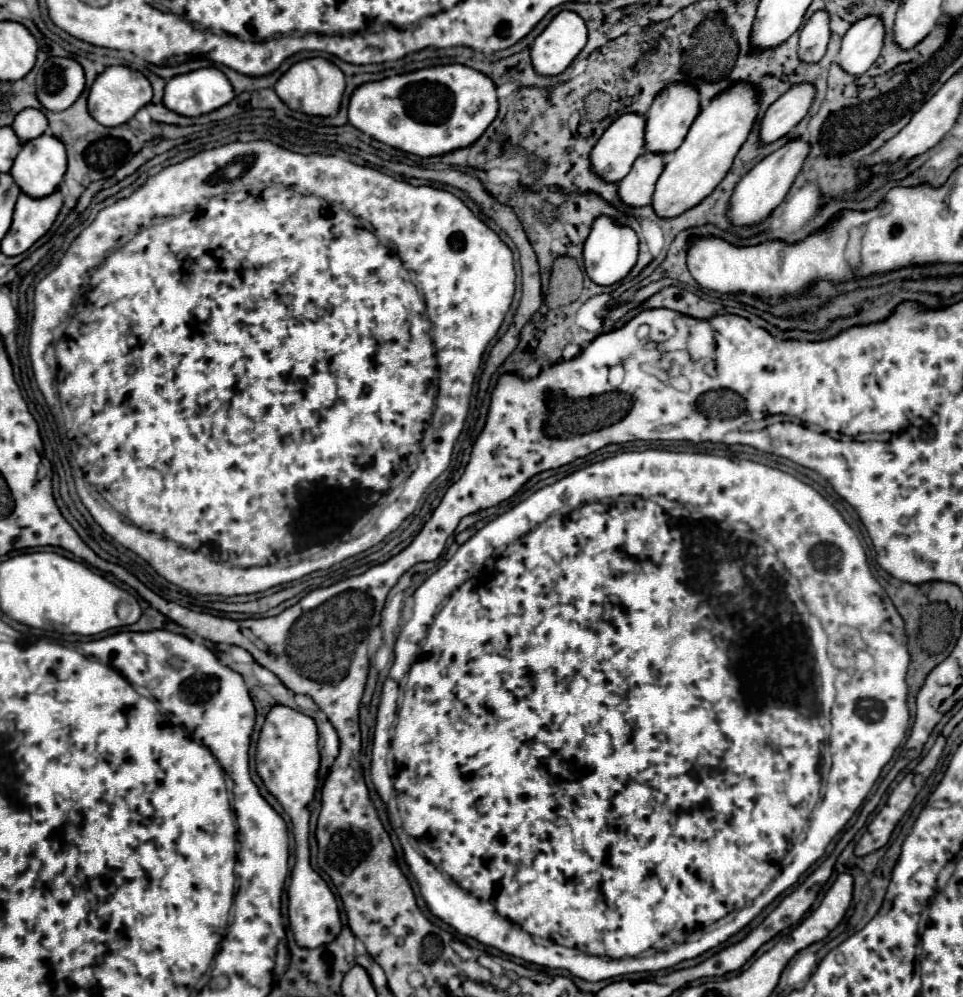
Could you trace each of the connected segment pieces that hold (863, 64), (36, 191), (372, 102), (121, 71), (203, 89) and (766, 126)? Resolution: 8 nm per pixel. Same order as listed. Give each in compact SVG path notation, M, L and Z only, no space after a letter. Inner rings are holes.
M868 15L856 21L842 37L838 63L844 71L860 75L872 67L884 47L884 21L878 15Z
M40 135L34 141L26 141L22 145L22 151L18 153L18 157L14 159L14 165L10 169L10 175L14 177L14 181L18 183L18 187L22 189L22 193L30 195L30 197L46 197L52 191L58 189L58 185L62 183L62 177L66 173L66 151L60 139L56 139L54 135Z
M450 63L362 83L348 105L348 123L390 147L420 157L444 155L474 143L498 115L494 81L466 65Z
M110 65L106 67L92 83L88 93L88 111L90 115L104 127L116 127L126 123L140 107L144 107L152 99L150 81L140 73L126 65Z
M202 67L176 75L166 83L164 103L170 111L198 117L234 99L234 89L226 75L216 67Z
M796 83L792 85L764 115L760 125L760 139L764 143L772 143L782 135L790 133L800 119L808 113L812 101L816 97L816 87L812 83Z

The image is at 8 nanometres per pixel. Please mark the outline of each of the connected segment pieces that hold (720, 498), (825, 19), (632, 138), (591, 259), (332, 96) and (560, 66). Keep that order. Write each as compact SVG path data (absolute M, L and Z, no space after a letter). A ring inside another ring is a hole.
M647 449L647 450L645 450L645 451L630 451L630 453L620 453L620 455L614 455L614 457L608 457L608 459L604 459L604 461L598 461L598 463L594 463L594 465L588 465L588 467L584 467L584 469L580 469L580 471L576 471L576 473L572 473L572 475L568 475L568 477L564 477L564 479L560 479L560 481L556 481L556 483L552 483L552 485L548 485L548 487L544 487L544 489L540 489L540 491L536 491L536 493L534 493L534 495L532 495L532 497L528 497L528 499L524 499L524 501L522 501L522 503L518 503L518 505L516 505L516 507L512 507L512 509L510 509L510 511L506 511L506 513L504 513L504 515L500 515L500 517L496 517L496 519L494 519L494 521L490 521L490 523L486 523L486 525L484 525L484 527L482 527L482 529L480 529L480 531L476 531L476 535L472 535L472 537L470 537L470 539L468 539L468 541L466 541L466 543L464 543L464 545L462 545L462 547L460 547L460 549L458 549L458 551L456 551L456 553L454 553L454 557L452 557L452 559L450 559L450 561L448 561L448 563L446 563L446 565L444 565L444 567L440 567L440 569L438 569L438 571L436 571L436 573L434 573L434 575L430 575L430 577L428 577L428 579L426 579L426 581L424 581L424 583L422 583L422 585L420 585L420 587L418 587L418 589L416 589L416 593L414 593L414 613L412 613L412 619L409 619L409 620L408 620L408 621L407 621L407 622L406 622L406 625L404 625L404 627L402 627L402 631L400 631L400 635L398 635L398 641L396 641L396 649L394 649L394 663L392 663L392 669L390 669L390 673L388 673L388 679L386 679L386 683L384 683L384 687L382 687L382 701L380 701L380 705L378 705L378 717L376 717L376 729L374 729L374 743L372 743L372 747L373 747L373 748L372 748L372 760L371 760L371 768L370 768L370 773L371 773L371 778L372 778L372 783L374 783L374 787L376 787L376 791L378 791L378 795L380 795L380 799L382 799L382 801L384 801L384 803L385 803L385 804L386 804L386 806L387 806L387 810L388 810L388 815L389 815L389 821L390 821L390 823L391 823L391 825L392 825L392 828L393 828L393 830L394 830L394 831L395 831L395 833L396 833L396 834L397 834L397 836L398 836L398 839L399 839L399 841L400 841L400 845L402 845L402 851L404 851L404 861L406 861L406 865L408 865L408 867L410 867L410 871L412 871L412 875L414 875L414 877L416 877L416 881L418 881L418 887L420 887L420 895L422 895L422 897L424 897L424 901L426 901L426 905L428 905L428 909L430 909L430 911L432 911L432 913L434 913L434 915L436 915L436 917L438 917L438 919L442 919L442 921L444 921L444 923L448 923L448 925L450 925L450 927L454 927L454 929L456 929L456 931L458 931L458 933L460 933L460 935L466 935L466 937L472 937L472 939L476 939L476 941L480 941L480 943L484 943L484 945L488 945L488 947L494 947L494 949L498 949L498 951L502 951L502 953L506 953L506 955L512 955L512 957L518 957L518 959L524 959L524 961L528 961L528 963L534 963L534 965L542 965L542 967L550 967L550 969L566 969L566 971L570 971L570 973L572 973L572 975L574 975L574 977L580 977L580 979L584 979L584 981L602 981L602 979L610 979L610 977L616 977L616 975L626 975L626 973L638 973L638 971L660 971L660 969L668 969L668 967L674 967L674 965L676 965L676 963L680 963L680 961L684 961L684 959L694 959L694 957L698 957L698 955L702 955L702 953L704 953L704 951L708 951L708 949L712 949L712 947L718 947L718 945L720 945L720 943L724 943L724 941L726 941L726 939L728 939L728 937L732 937L732 935L734 935L734 933L738 933L738 931L740 931L740 929L742 929L742 927L746 927L746 925L748 925L748 923L750 923L750 921L752 921L752 919L754 919L754 917L756 917L756 915L758 915L758 913L760 913L760 911L762 911L762 909L764 909L764 907L766 907L766 905L770 905L770 903L772 903L772 901L774 901L774 899L776 899L776 897L778 897L778 895L780 895L780 893L784 893L784 891L786 891L786 889L788 889L788 887L792 887L792 885L794 885L794 883L796 883L796 881L798 881L798 879L800 879L800 875L802 875L802 873L804 873L804 871L806 871L806 869L808 869L808 867L810 867L810 865L812 865L812 863L816 863L816 861L818 861L818 859L820 859L820 857L822 857L822 855L824 855L824 851L826 851L826 847L828 847L828 843L830 843L830 841L832 841L832 839L834 839L834 837L836 837L836 835L838 835L838 833L840 833L840 829L842 829L842 827L844 827L844 825L846 825L846 823L848 823L848 821L850 821L850 817L852 817L852 815L854 815L854 813L856 813L856 809L858 809L858 807L860 807L860 805L862 805L862 801L864 801L864 799L866 799L866 795L868 795L868 793L870 793L870 789L872 789L872 785L874 785L874 781L876 781L876 779L878 779L878 775L880 775L880 771L882 771L882 767L884 767L884 765L886 765L886 763L888 763L888 761L890 761L890 759L892 759L892 755L894 755L894 751L896 751L896 747L898 747L898 745L900 745L900 743L902 743L902 739L904 739L904 735L906 735L906 727L908 727L908 707L906 707L906 697L908 697L908 687L906 687L906 669L908 669L908 666L909 666L909 663L910 663L910 654L909 654L909 652L908 652L908 647L907 647L907 643L906 643L906 637L904 637L904 631L902 631L902 627L904 627L904 623L902 623L902 617L900 617L900 615L898 615L898 611L894 611L894 605L892 605L892 603L890 603L890 599L888 599L888 597L882 597L882 595L880 595L880 593L882 593L882 587L880 587L880 583L878 583L878 581L876 581L876 579L874 579L874 577L872 577L872 573L870 573L870 567L868 567L868 563L866 563L866 553L864 553L864 549L862 549L862 545L860 545L860 541L858 541L858 537L856 537L856 533L854 533L854 531L852 531L852 529L850 529L850 527L848 527L848 523L846 523L846 521L844 521L844 519L842 519L842 515L840 515L840 513L838 513L838 511L836 511L836 509L834 509L834 507L832 507L832 505L830 505L830 503L828 503L828 501L826 501L826 499L824 499L824 497L822 497L822 495L820 495L820 493L818 493L818 491L816 491L816 489L812 489L812 487L810 487L810 485L806 485L806 483L805 483L805 482L804 482L804 481L803 481L803 479L804 479L804 480L805 480L805 478L806 478L806 476L807 476L807 475L806 475L806 474L805 474L805 471L807 471L807 470L808 470L808 468L805 468L805 467L803 467L803 466L800 466L800 465L798 465L798 464L796 464L796 463L794 463L794 462L792 462L792 461L791 461L791 462L790 462L790 461L789 461L789 462L787 462L787 463L786 463L786 462L785 462L785 461L784 461L784 462L783 462L783 458L780 458L780 457L776 457L776 456L774 456L774 464L775 464L775 466L768 466L768 465L765 465L765 464L762 464L762 463L760 463L760 462L756 462L756 461L753 461L753 460L748 460L748 459L743 459L743 458L740 458L740 457L738 457L738 456L733 456L733 457L729 457L729 456L720 456L720 455L716 455L716 454L713 454L713 453L708 453L708 452L707 452L707 453L701 453L701 452L698 452L698 453L696 453L696 452L674 452L674 451L668 451L668 450L659 450L659 449ZM677 506L680 506L680 507L684 507L684 508L686 508L686 509L687 509L687 510L689 510L689 512L690 512L690 513L691 513L691 517L695 517L695 513L698 513L698 518L697 518L697 519L698 519L698 523L700 523L700 524L701 524L701 525L702 525L702 517L714 517L714 536L712 536L712 535L710 535L710 536L709 536L709 535L708 535L708 536L707 536L707 537L696 537L696 535L694 535L694 539L692 539L692 535L686 535L686 533L682 533L682 531L680 531L680 529L678 529L678 528L674 528L674 526L670 526L670 525L672 525L672 521L670 521L670 513L671 513L671 510L672 510L672 509L673 509L673 508L675 508L675 507L677 507ZM662 545L664 545L664 547L668 547L668 549L670 549L670 547L672 547L672 549L674 549L674 551L678 551L678 553L680 553L680 557L682 557L682 559L666 559L666 551L662 551ZM492 549L496 549L496 551L498 551L498 553L496 553L496 555L492 555ZM724 563L734 563L734 565L736 565L736 567L740 567L740 569L742 569L742 575L720 575L720 567L722 567L722 565L724 565ZM796 608L808 608L808 609L809 609L809 610L810 610L810 615L809 615L809 616L805 616L805 617L804 617L804 618L805 618L805 619L804 619L804 621L805 621L805 622L807 622L807 623L806 623L806 627L804 627L804 623L802 623L802 619L800 619L800 617L798 617L798 615L796 615ZM719 617L722 617L722 625L724 625L724 637L726 637L726 639L728 639L728 641L730 641L730 643L729 643L729 642L722 642L722 627L718 627L718 623L719 623L719 622L720 622L720 619L718 619L718 618L719 618ZM814 673L816 673L816 707L814 707L814 715L802 715L802 713L800 713L800 711L796 711L796 709L798 709L798 705L802 705L802 707L800 707L800 709L804 709L804 711L808 711L808 707L804 707L804 705L806 705L806 695L808 695L808 693L810 693L810 691L812 691L812 687L814 687L814 681L812 681L812 677L814 677ZM766 693L774 693L774 699L778 699L778 703L780 703L780 699L786 699L786 701L784 701L784 703L786 703L786 705L782 705L782 706L778 706L778 705L775 705L775 704L774 704L774 703L773 703L773 702L769 702L769 703L767 703L767 704L766 704ZM798 723L800 723L800 725L802 725L802 727L800 727L800 731L806 731L806 733L802 733L802 735L792 735L792 727L794 727L794 725L798 725ZM829 737L830 737L830 743L828 743L828 745L830 745L830 753L832 753L832 769L830 769L830 775L828 775L828 785L826 785L826 782L825 782L825 780L823 780L823 778L822 778L822 774L821 774L821 768L820 768L820 765L821 765L821 758L822 758L822 753L823 753L823 748L824 748L824 745L825 745L825 744L826 744L826 743L827 743L827 742L828 742L828 740L829 740ZM758 787L762 787L762 791L764 791L764 795L762 795L762 793L760 793L760 795L758 795L758 791L756 791L756 789L758 789ZM774 791L778 791L778 797L776 797L776 799L772 799L772 795L774 795ZM792 845L794 845L794 859L792 859L792 863L790 863L790 865L786 865L786 867L784 867L784 869L782 869L782 873L780 873L780 867L781 867L781 865L780 865L780 864L783 864L783 863L784 863L784 862L782 862L782 861L784 861L784 857L786 857L786 855L787 855L787 854L788 854L788 852L789 852L789 851L790 851L790 849L791 849L791 847L792 847ZM724 917L730 917L730 919L728 919L728 923L720 923L720 925L718 925L718 927L716 927L716 929L712 929L712 931L708 931L708 933L704 933L704 935L702 935L702 939L700 939L700 941L692 941L692 943L684 943L684 941L686 941L686 937L688 937L688 935L690 935L690 933L694 933L694 931L704 931L704 929L708 929L708 927L710 927L710 925L714 925L714 923L716 923L716 921L720 921L720 919L724 919Z
M816 11L800 31L800 49L798 55L806 63L816 63L826 53L830 39L830 13Z
M624 113L622 117L618 117L604 131L600 141L592 149L592 153L590 153L592 169L606 181L616 181L616 183L622 181L630 173L630 169L632 169L634 161L638 159L638 155L642 155L642 151L646 151L644 133L646 133L646 117L642 117L638 113Z
M596 217L590 235L584 243L584 269L588 277L598 285L614 285L634 267L638 257L638 237L632 227L616 223L612 217Z
M312 57L312 59L302 59L298 63L294 63L274 85L274 91L278 93L278 97L294 111L306 113L306 115L322 115L322 117L330 117L338 111L340 101L342 101L342 93L346 87L346 79L344 73L328 59L324 57Z
M560 11L532 43L532 63L542 75L562 73L584 49L588 29L574 11Z

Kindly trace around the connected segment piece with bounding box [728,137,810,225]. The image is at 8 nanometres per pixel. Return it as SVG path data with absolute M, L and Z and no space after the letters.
M796 137L792 141L788 141L784 147L780 147L778 151L774 151L772 155L768 155L766 159L762 159L752 171L748 171L742 181L738 183L738 187L734 189L734 195L730 199L730 207L728 207L728 217L736 223L736 225L752 225L758 223L762 219L766 219L770 215L770 211L782 203L782 199L786 197L792 181L796 179L796 175L802 169L804 159L810 153L810 143L804 141L802 137Z

